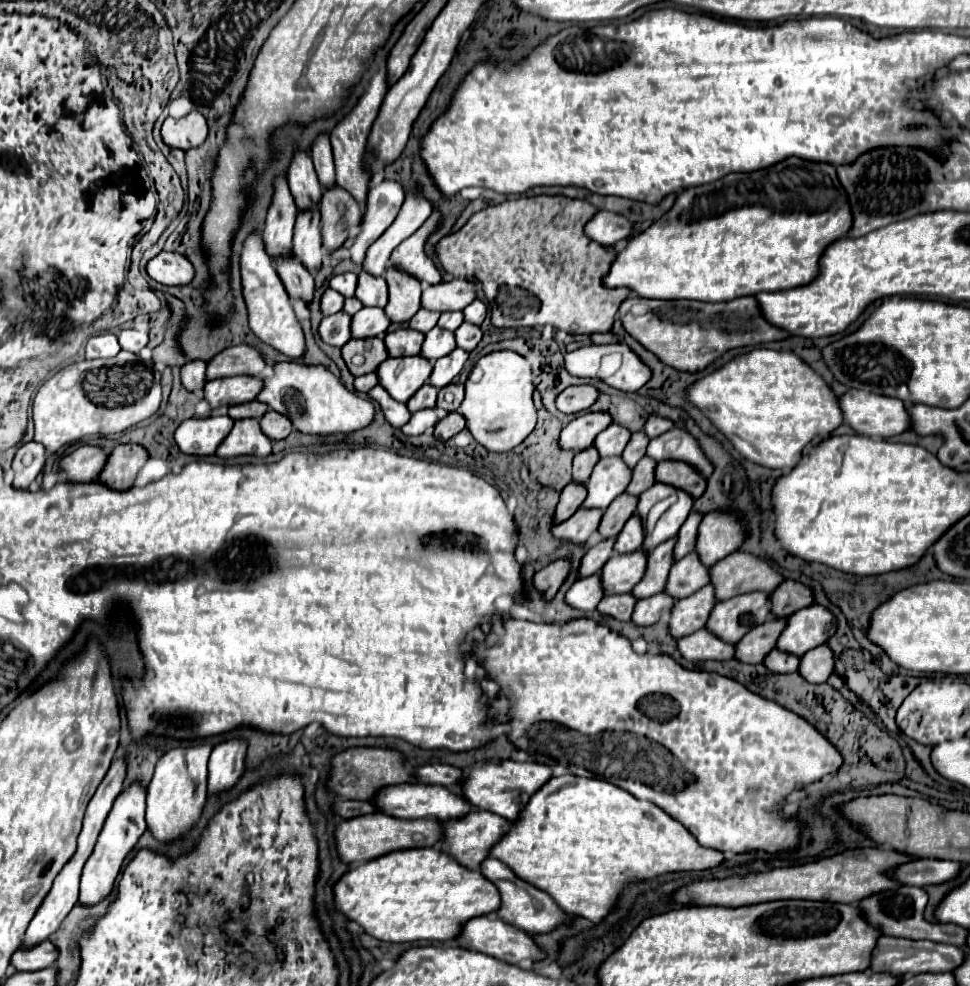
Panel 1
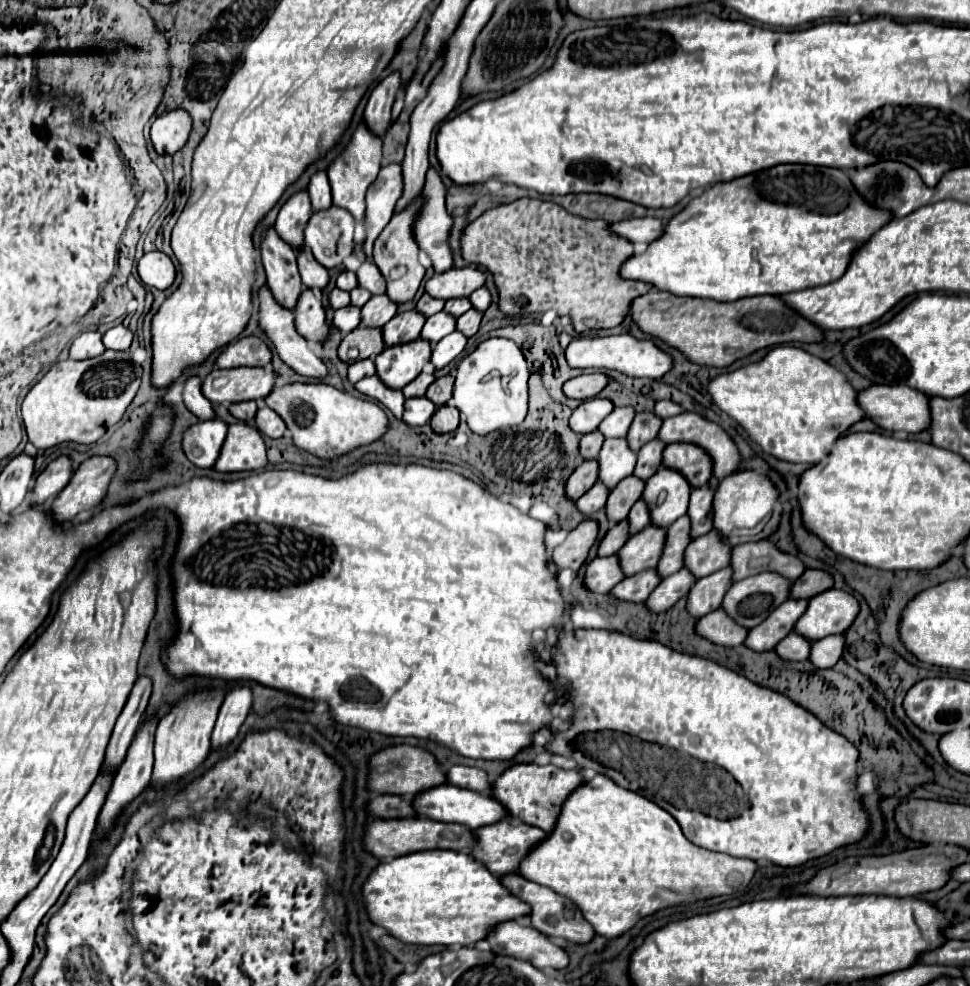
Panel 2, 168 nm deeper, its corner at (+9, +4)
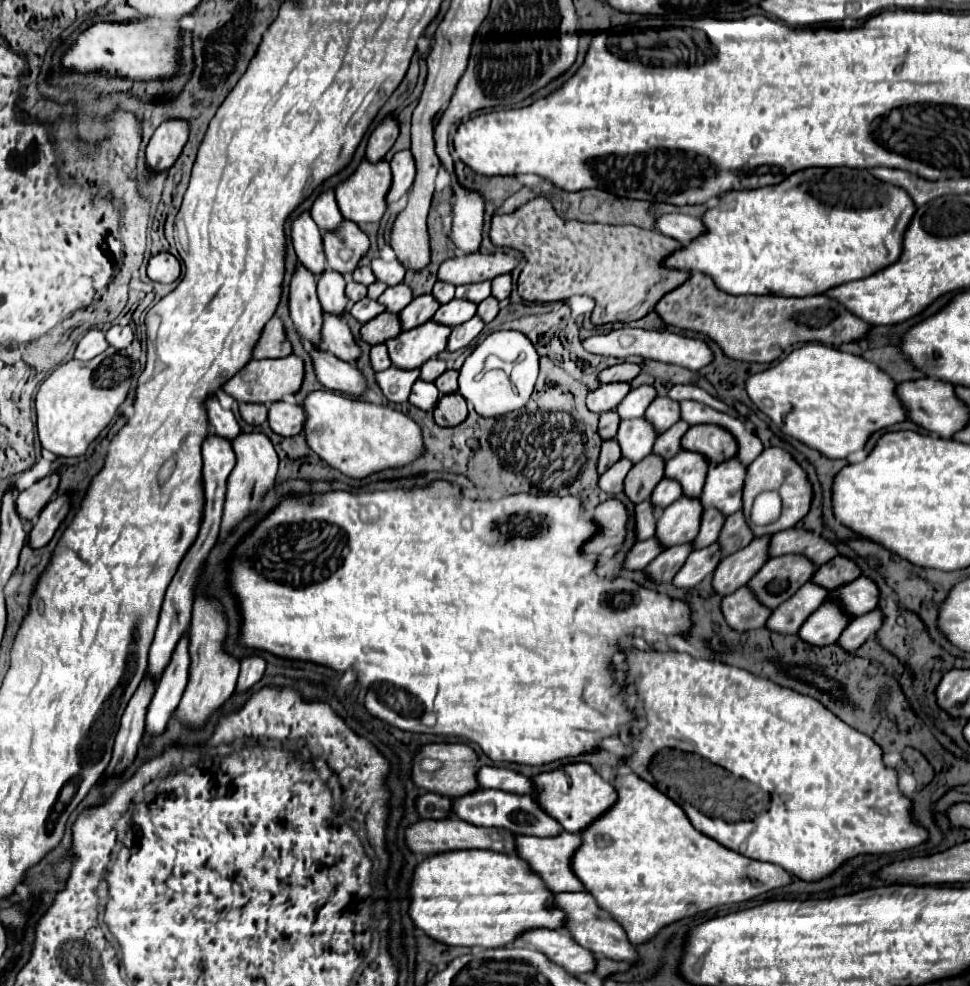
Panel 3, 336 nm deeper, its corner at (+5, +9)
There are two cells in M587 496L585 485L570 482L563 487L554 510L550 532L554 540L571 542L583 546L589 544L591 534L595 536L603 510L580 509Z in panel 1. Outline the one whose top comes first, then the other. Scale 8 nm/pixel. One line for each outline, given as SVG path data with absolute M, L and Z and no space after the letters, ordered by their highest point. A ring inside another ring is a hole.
M570 482L563 487L560 498L554 510L552 525L564 522L580 509L581 503L587 496L585 485Z
M578 509L573 516L564 522L552 525L550 532L554 540L571 542L583 546L589 544L591 534L595 536L599 522L604 514L603 510Z

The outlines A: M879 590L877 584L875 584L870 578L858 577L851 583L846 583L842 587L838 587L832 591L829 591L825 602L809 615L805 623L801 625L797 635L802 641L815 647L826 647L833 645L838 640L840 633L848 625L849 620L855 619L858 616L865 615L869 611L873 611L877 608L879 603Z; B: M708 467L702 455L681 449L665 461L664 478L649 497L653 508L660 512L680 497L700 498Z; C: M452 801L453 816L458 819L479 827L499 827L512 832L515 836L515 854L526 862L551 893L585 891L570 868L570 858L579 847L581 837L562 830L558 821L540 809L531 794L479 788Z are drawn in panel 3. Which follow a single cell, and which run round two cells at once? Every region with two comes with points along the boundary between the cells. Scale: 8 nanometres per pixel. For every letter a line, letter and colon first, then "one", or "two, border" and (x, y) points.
A: two, border (825, 601), (834, 601), (849, 619)
B: two, border (664, 478), (675, 480), (680, 485), (683, 496)
C: two, border (563, 830), (554, 836), (530, 834), (517, 834), (515, 836)

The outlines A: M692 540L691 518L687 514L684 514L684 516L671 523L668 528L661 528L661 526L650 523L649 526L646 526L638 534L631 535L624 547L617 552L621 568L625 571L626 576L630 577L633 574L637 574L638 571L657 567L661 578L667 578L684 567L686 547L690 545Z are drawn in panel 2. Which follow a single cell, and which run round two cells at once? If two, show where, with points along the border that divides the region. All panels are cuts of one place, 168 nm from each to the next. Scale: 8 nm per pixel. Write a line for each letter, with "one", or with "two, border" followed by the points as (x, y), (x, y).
A: two, border (667, 528), (664, 548), (657, 561), (657, 566)

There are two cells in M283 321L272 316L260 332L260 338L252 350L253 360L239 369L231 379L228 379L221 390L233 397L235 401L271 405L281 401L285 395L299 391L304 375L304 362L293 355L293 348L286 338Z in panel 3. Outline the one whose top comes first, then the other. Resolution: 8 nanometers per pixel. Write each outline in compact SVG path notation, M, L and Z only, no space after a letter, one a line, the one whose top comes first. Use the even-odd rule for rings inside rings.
M272 316L260 332L260 338L252 350L252 358L256 360L287 357L293 348L286 338L283 321Z
M290 354L287 357L275 359L253 359L239 369L231 379L228 379L221 390L233 397L235 401L269 406L281 401L285 395L298 392L304 377L304 362L296 355Z

